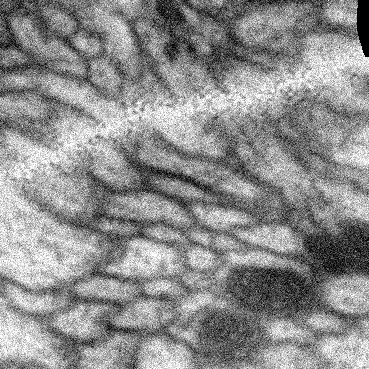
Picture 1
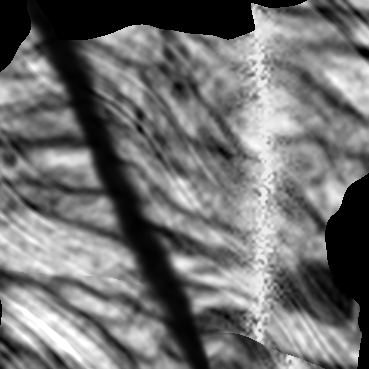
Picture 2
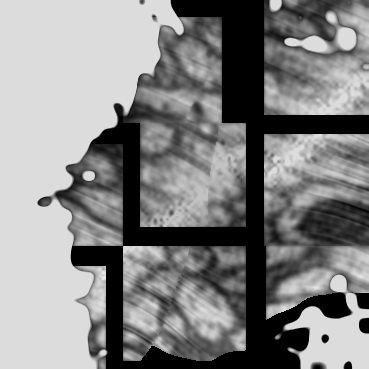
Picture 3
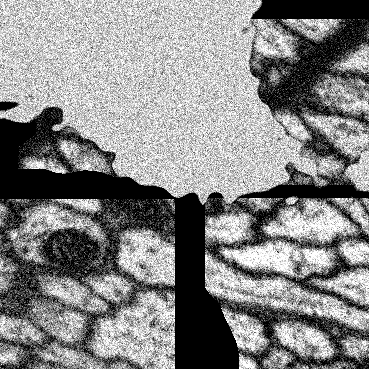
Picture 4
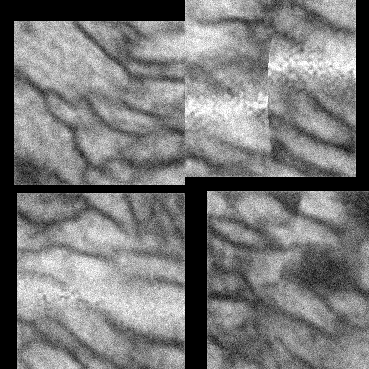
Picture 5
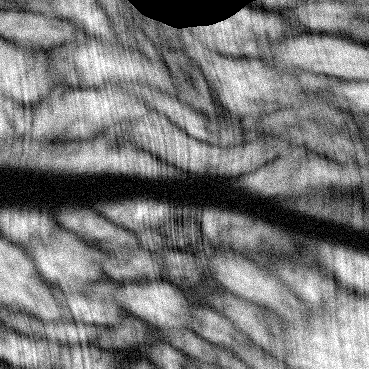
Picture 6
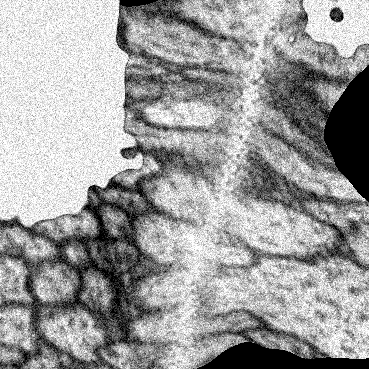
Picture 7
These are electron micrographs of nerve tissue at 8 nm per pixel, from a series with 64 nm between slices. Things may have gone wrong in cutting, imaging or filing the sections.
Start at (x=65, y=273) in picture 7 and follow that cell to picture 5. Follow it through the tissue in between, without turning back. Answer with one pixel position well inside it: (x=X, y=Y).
(x=165, y=146)

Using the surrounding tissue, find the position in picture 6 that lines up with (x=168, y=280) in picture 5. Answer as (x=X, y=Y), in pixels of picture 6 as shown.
(x=157, y=109)

